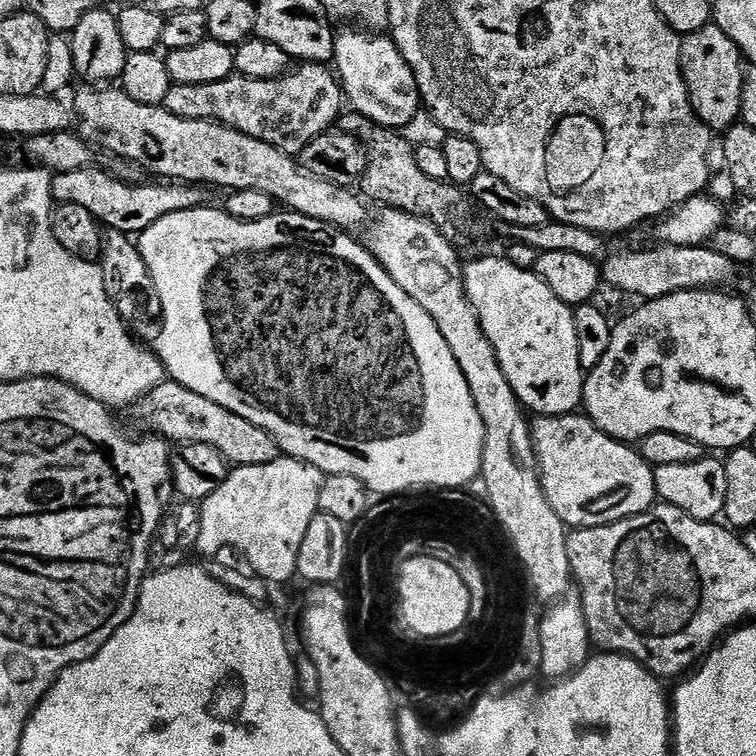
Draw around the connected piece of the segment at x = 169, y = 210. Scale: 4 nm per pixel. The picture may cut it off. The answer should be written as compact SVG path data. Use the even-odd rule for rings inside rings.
M89 166L73 172L58 172L52 178L52 198L56 204L73 204L90 210L105 229L114 232L139 234L145 232L158 218L209 203L207 187L187 182L129 182L117 180L103 167Z

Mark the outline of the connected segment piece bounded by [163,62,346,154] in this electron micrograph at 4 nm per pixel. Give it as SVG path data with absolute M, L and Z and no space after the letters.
M304 62L273 80L259 80L233 74L222 82L173 84L164 100L163 107L169 112L191 120L215 120L227 124L229 128L236 128L239 132L280 148L283 152L299 154L306 146L310 146L310 142L314 142L314 138L329 131L339 121L346 108L346 97L335 71L328 64Z

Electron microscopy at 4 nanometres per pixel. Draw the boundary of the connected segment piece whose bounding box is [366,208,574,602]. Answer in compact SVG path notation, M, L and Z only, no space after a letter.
M384 208L371 221L371 228L368 232L368 240L366 239L366 247L368 253L390 274L390 278L394 278L394 282L398 282L398 286L402 286L402 290L406 290L406 294L410 294L410 298L414 298L414 302L418 302L418 306L422 306L422 310L426 310L426 314L430 314L430 318L434 318L434 322L438 326L438 330L442 330L442 338L446 338L446 346L450 346L450 350L454 353L454 362L458 362L458 366L462 370L462 374L466 378L466 386L470 386L470 394L474 398L474 406L478 406L478 414L484 423L484 457L482 458L482 474L486 478L487 485L490 489L490 498L487 503L490 505L491 515L497 520L503 532L509 535L511 549L518 551L523 566L523 574L530 574L533 582L532 592L537 601L552 600L548 602L556 602L565 595L564 592L568 588L568 583L573 583L574 577L572 567L570 566L570 554L568 553L568 533L569 529L562 522L562 518L558 518L558 514L554 514L554 506L550 506L550 502L546 502L546 494L540 485L540 474L536 466L536 451L532 445L532 425L529 417L526 415L526 409L520 400L514 394L514 390L510 386L510 382L506 382L506 374L502 374L502 368L496 358L494 346L490 346L490 342L486 338L486 334L480 329L480 320L476 316L472 303L468 301L468 295L464 289L464 269L462 260L456 257L453 241L448 240L436 227L423 216L411 216L400 210L393 208Z

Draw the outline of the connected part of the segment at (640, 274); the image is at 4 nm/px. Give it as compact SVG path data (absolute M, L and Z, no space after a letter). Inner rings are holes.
M655 246L640 248L637 252L616 252L602 260L602 280L605 285L641 296L641 301L657 300L679 292L696 292L700 288L720 290L735 278L738 265L726 254L718 254L711 246Z

